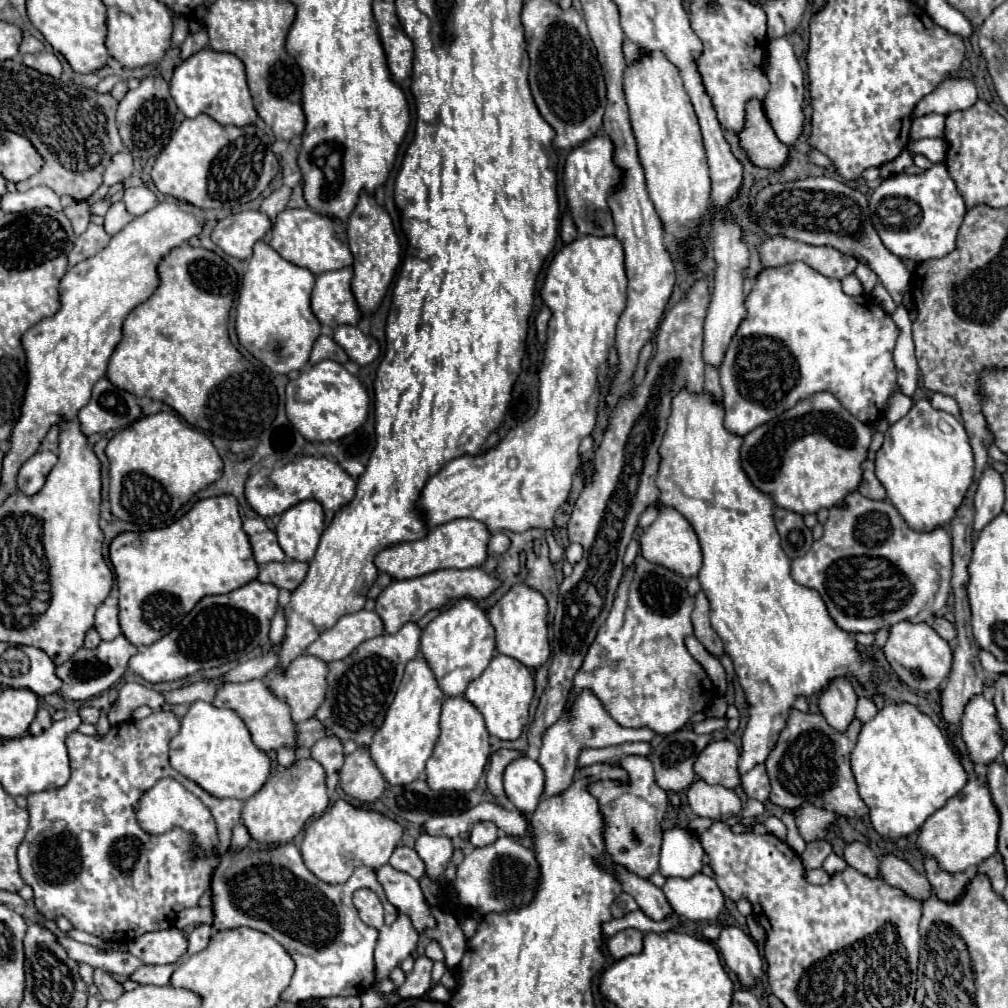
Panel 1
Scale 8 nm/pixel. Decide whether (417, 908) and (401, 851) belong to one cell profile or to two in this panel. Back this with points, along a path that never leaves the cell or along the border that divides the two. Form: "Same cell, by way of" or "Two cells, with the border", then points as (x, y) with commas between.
Two cells, with the border (388, 863), (392, 868), (407, 872), (419, 881)

